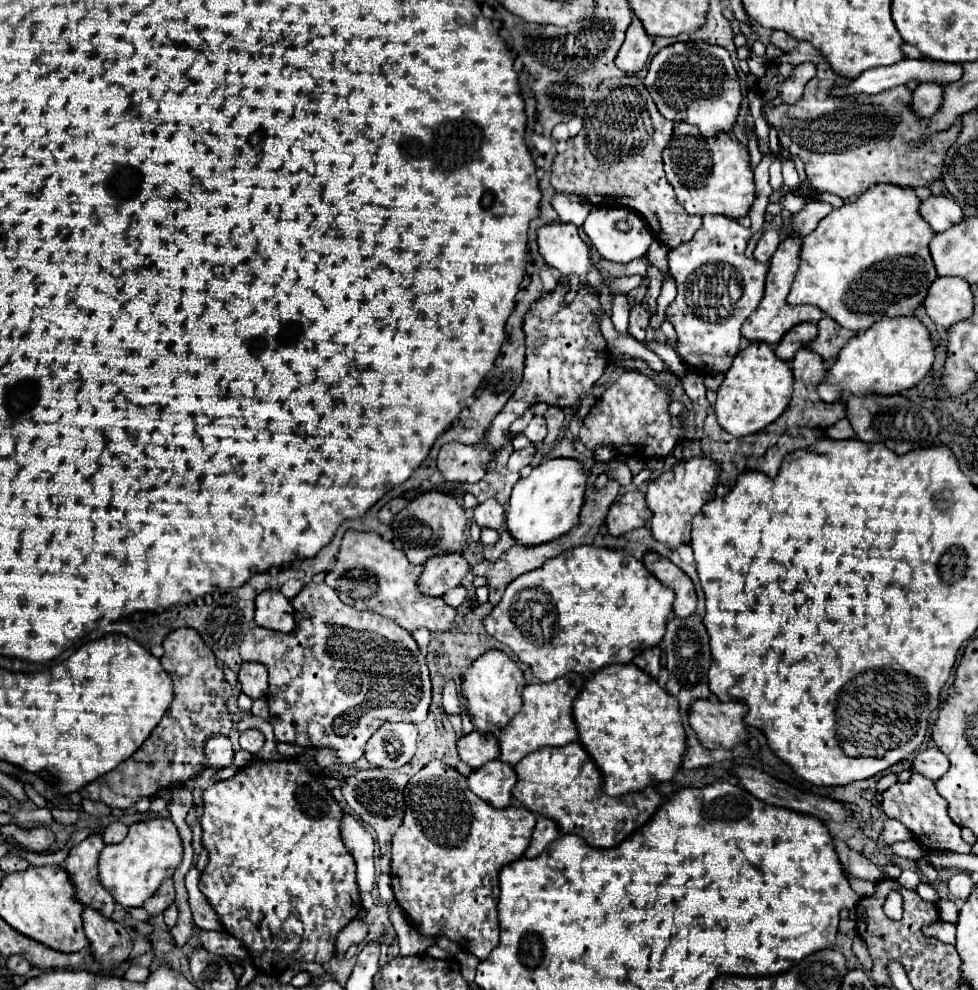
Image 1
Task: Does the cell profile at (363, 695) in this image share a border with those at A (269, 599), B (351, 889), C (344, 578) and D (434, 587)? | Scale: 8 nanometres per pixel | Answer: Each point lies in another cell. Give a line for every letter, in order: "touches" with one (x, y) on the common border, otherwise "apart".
A: touches (278, 630)
B: touches (313, 746)
C: touches (367, 610)
D: apart

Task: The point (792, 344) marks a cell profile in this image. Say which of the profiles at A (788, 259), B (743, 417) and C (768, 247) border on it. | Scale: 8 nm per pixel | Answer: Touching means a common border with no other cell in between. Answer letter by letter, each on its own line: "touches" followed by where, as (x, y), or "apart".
A: touches (793, 327)
B: touches (778, 356)
C: apart

